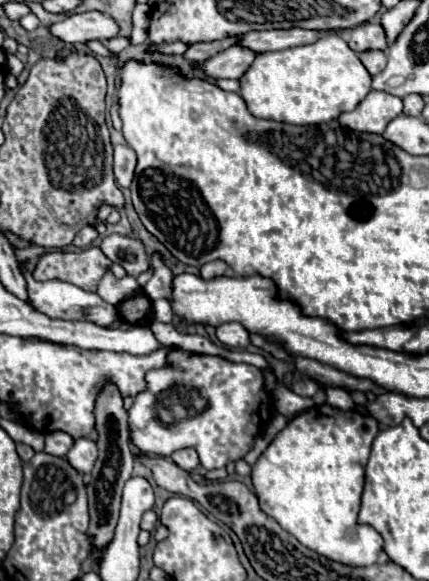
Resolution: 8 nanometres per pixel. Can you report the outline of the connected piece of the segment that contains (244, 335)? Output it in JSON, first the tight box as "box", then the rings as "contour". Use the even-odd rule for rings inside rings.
{"box":[217,323,251,349],"contour":[[[223,323],[217,327],[217,339],[229,349],[247,349],[251,345],[249,333],[243,325]]]}

